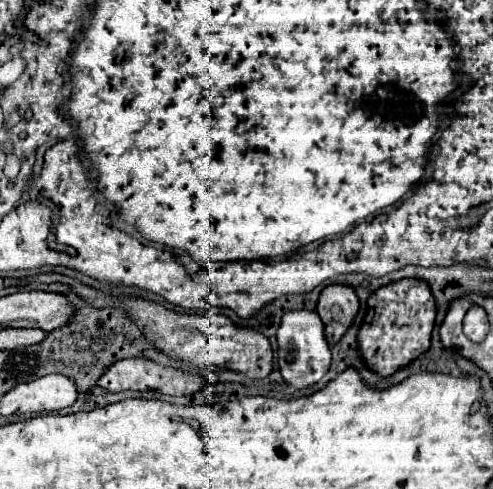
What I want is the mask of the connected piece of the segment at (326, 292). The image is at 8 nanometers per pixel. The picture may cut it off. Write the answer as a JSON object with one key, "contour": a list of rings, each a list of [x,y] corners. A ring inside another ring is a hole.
{"contour":[[[340,284],[326,286],[320,294],[316,312],[324,322],[326,342],[334,346],[350,328],[358,312],[358,296],[350,286],[340,286]]]}

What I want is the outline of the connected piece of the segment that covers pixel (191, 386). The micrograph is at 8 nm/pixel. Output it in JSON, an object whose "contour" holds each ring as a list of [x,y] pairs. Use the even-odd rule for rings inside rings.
{"contour":[[[128,358],[128,360],[122,360],[122,362],[114,362],[114,366],[106,368],[106,374],[102,374],[100,380],[98,380],[98,386],[108,390],[108,392],[158,390],[158,392],[168,394],[168,396],[186,396],[186,394],[198,392],[204,386],[204,382],[206,380],[204,380],[202,374],[184,374],[176,368],[160,366],[160,364],[156,364],[152,360],[146,360],[146,358]]]}

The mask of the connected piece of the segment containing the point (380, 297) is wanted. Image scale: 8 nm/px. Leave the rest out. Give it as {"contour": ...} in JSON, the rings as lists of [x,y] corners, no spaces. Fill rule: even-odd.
{"contour":[[[400,280],[378,288],[368,298],[368,316],[358,332],[358,352],[364,364],[382,378],[392,376],[396,370],[408,366],[430,348],[430,334],[434,328],[436,304],[426,282]]]}

